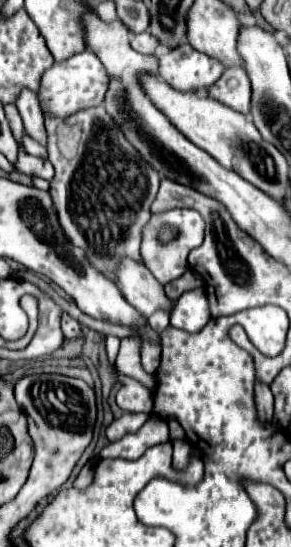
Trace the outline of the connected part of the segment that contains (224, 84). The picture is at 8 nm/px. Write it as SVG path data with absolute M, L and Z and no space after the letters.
M241 67L225 69L221 79L211 85L207 95L239 113L247 115L251 111L251 83Z

